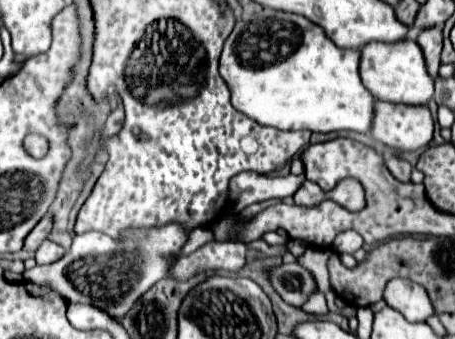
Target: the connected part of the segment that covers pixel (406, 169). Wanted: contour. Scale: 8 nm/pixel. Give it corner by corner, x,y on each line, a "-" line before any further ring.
393,155
393,157
387,159
387,167
389,167
389,171
395,175
395,179
399,179
399,181
403,181
403,183
409,183
409,181
411,181
411,171
413,171
413,167
411,167
409,161

